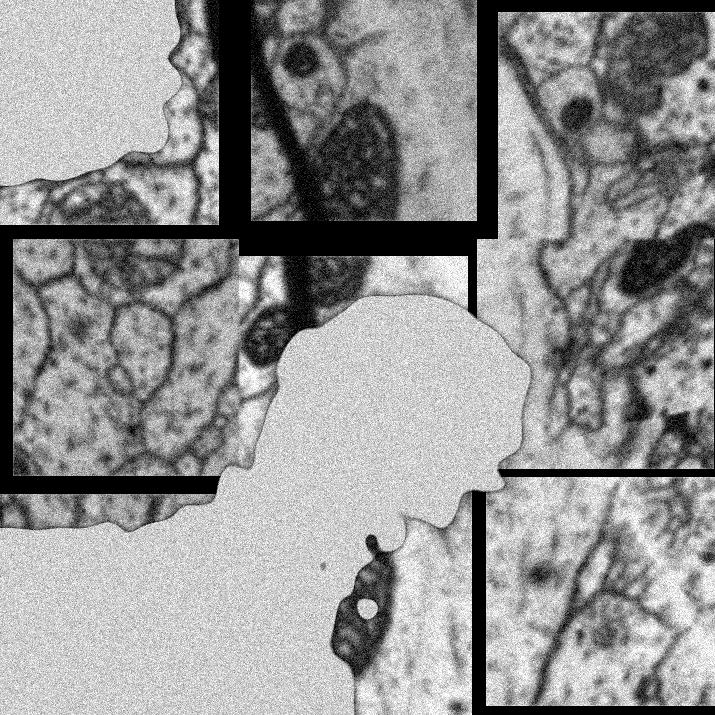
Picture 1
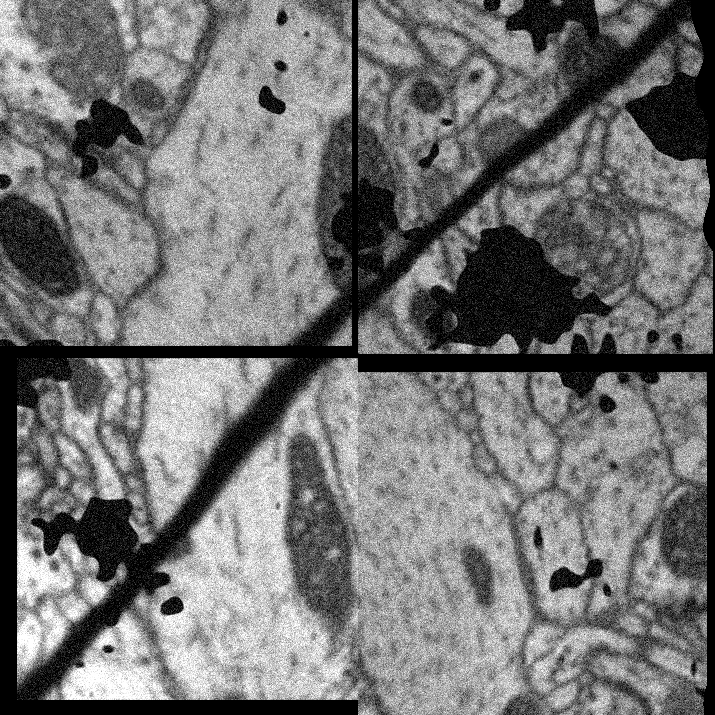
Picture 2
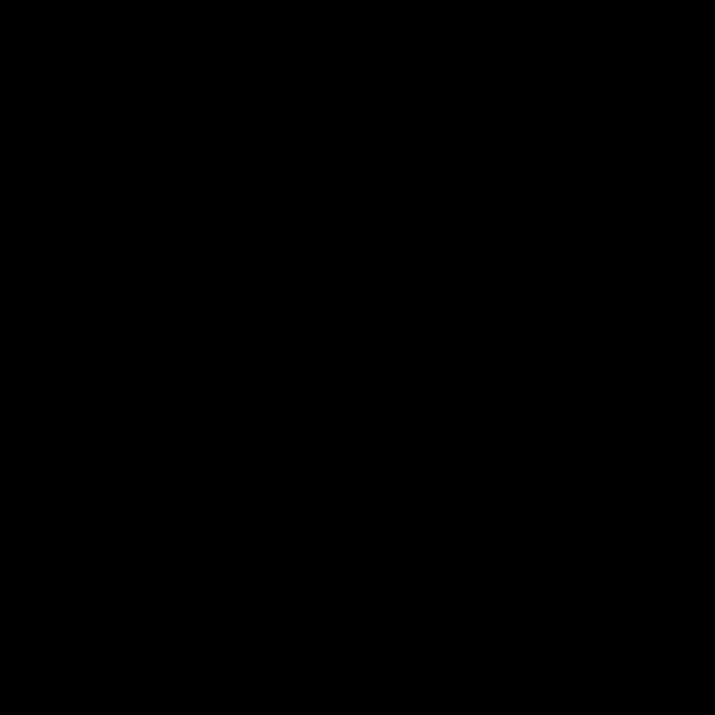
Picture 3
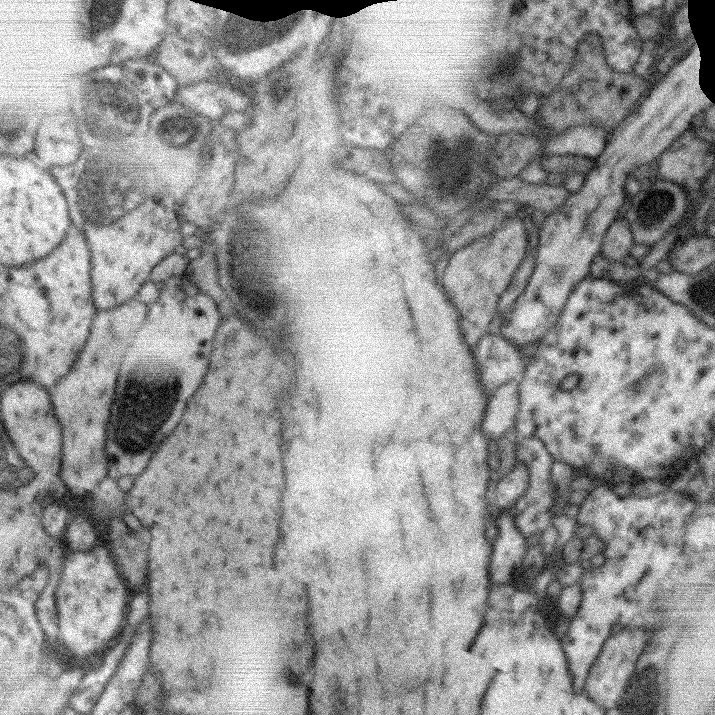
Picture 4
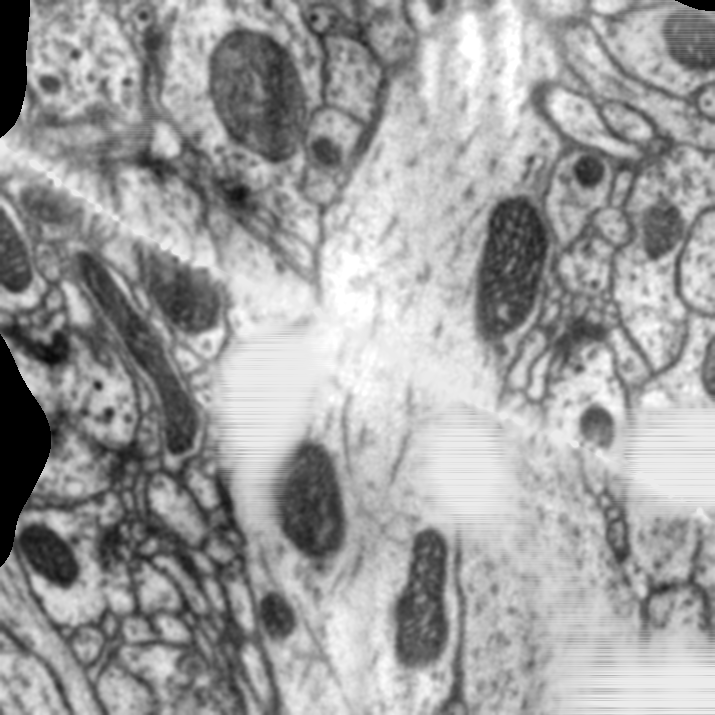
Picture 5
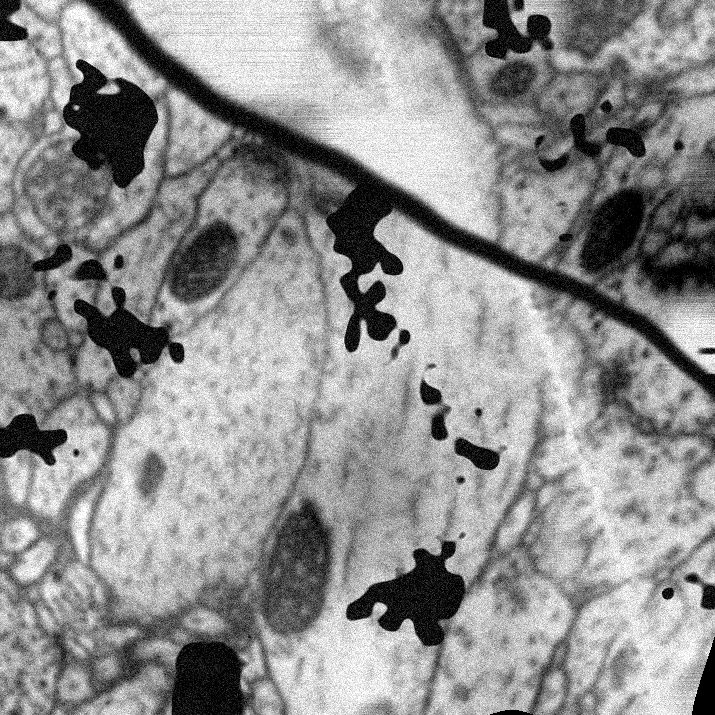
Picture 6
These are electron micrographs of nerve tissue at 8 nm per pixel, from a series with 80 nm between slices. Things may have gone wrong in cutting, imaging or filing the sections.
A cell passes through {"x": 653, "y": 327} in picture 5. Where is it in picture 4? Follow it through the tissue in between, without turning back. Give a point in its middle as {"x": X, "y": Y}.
{"x": 131, "y": 222}

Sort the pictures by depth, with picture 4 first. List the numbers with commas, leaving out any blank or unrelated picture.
4, 6, 1, 2, 5

